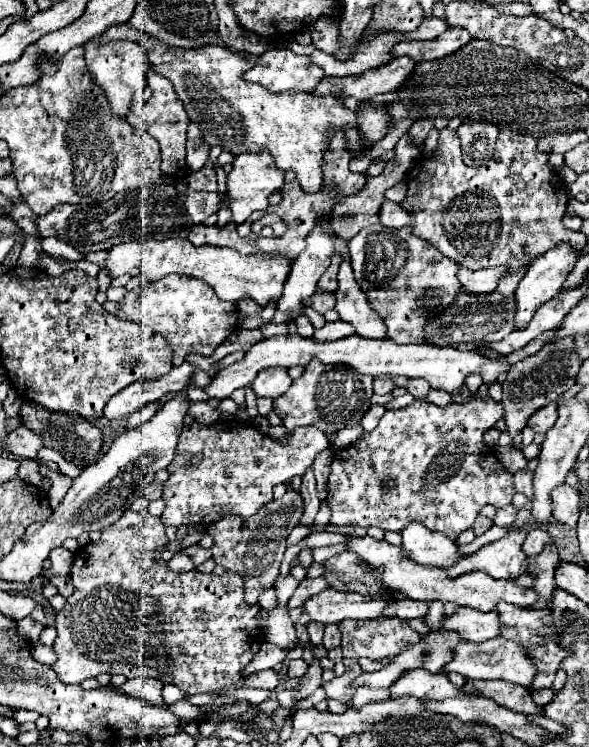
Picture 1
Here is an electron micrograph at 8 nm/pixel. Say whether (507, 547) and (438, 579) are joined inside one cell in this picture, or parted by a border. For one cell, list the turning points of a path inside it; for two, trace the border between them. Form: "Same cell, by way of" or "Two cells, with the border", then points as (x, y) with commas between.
Two cells, with the border (448, 570), (450, 576), (459, 576), (469, 571), (481, 570), (488, 573), (493, 579), (515, 580)

